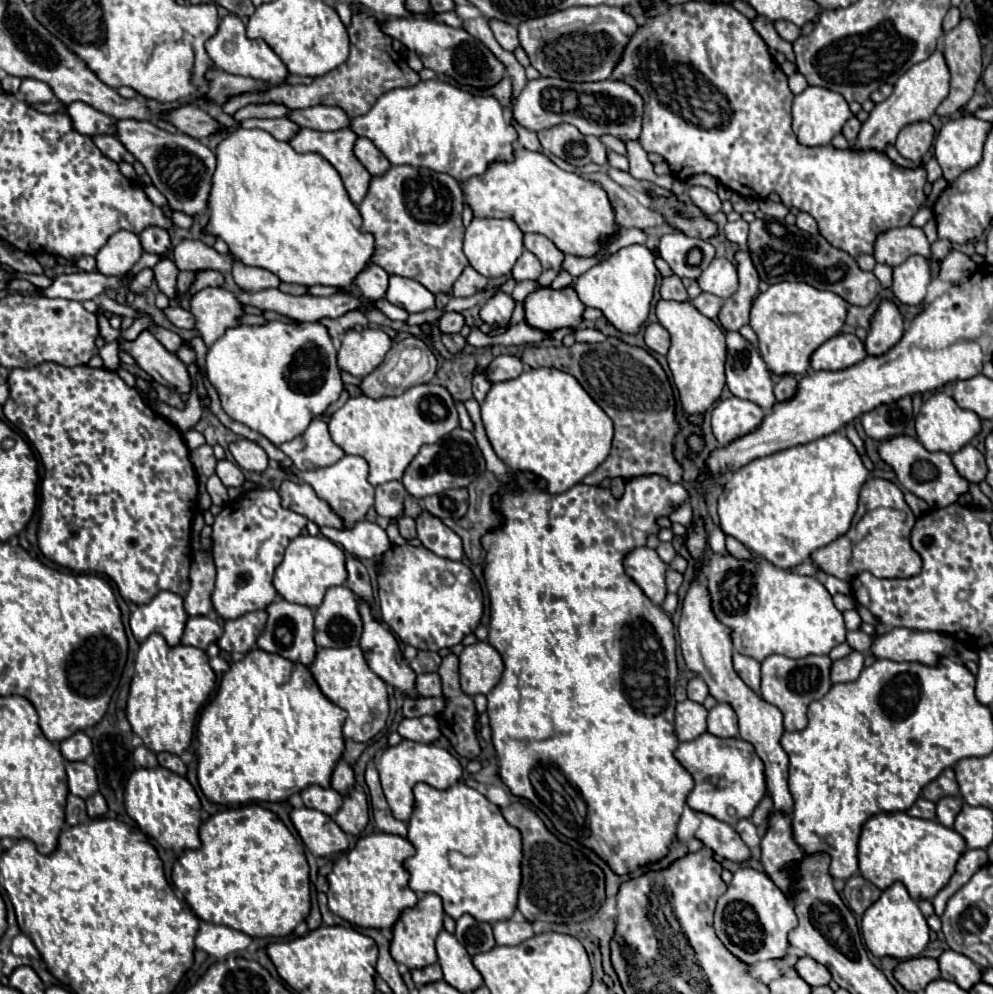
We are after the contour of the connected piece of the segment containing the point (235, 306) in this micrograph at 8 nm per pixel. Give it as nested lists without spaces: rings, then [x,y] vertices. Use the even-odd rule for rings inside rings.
[[[206,287],[190,295],[190,313],[194,315],[196,331],[206,345],[214,343],[230,323],[240,323],[240,303],[234,293],[224,287]]]

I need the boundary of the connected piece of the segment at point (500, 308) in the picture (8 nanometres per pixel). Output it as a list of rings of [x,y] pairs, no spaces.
[[[496,293],[490,301],[480,309],[480,319],[488,325],[508,325],[514,311],[514,299],[506,293]]]

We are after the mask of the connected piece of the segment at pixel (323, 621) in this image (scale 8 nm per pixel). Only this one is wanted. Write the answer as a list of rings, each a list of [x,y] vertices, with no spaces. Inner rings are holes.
[[[330,587],[324,595],[322,605],[314,611],[316,621],[316,635],[314,641],[318,647],[352,647],[358,645],[362,637],[362,617],[358,613],[358,597],[348,587]]]

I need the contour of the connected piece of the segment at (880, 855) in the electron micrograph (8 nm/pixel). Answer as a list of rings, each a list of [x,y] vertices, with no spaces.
[[[904,811],[878,813],[862,827],[858,843],[858,869],[860,875],[878,889],[886,889],[894,881],[900,881],[906,885],[912,899],[934,899],[934,895],[948,883],[964,849],[966,843],[962,835],[942,827],[938,821],[910,817]]]

